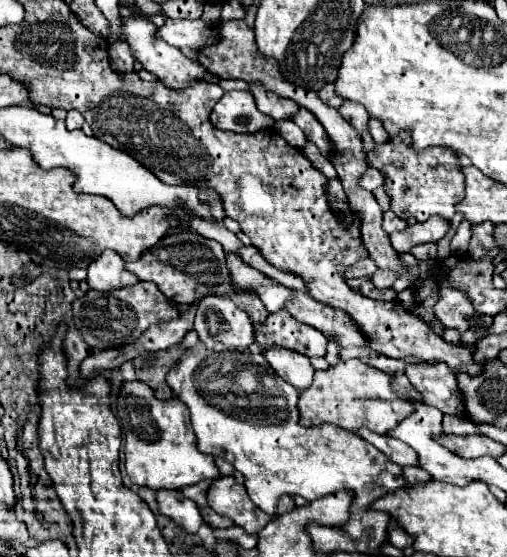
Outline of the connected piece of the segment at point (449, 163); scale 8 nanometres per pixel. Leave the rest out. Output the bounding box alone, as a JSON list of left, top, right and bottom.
[367,134,465,222]

